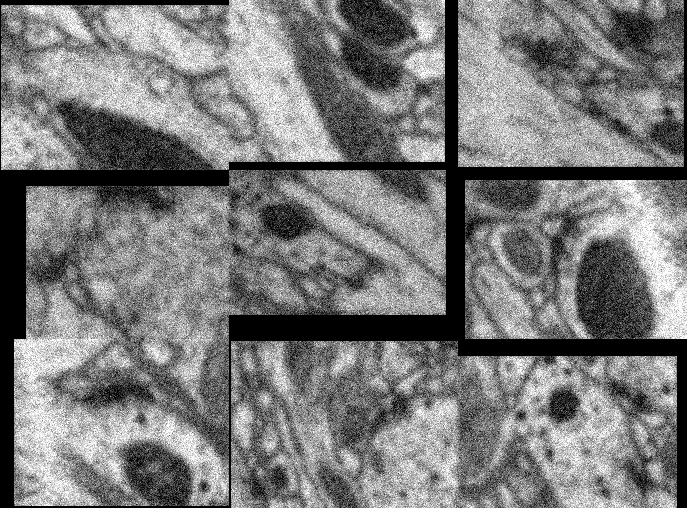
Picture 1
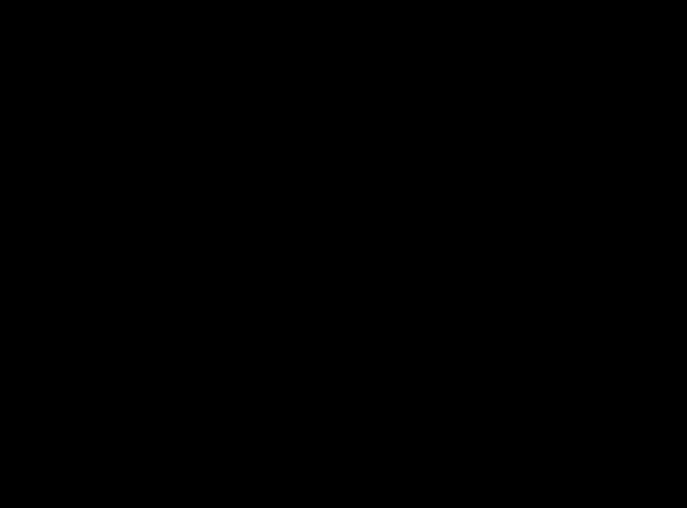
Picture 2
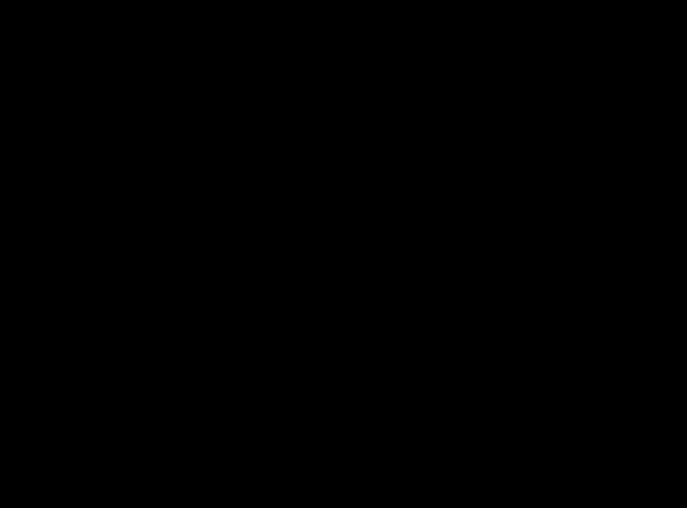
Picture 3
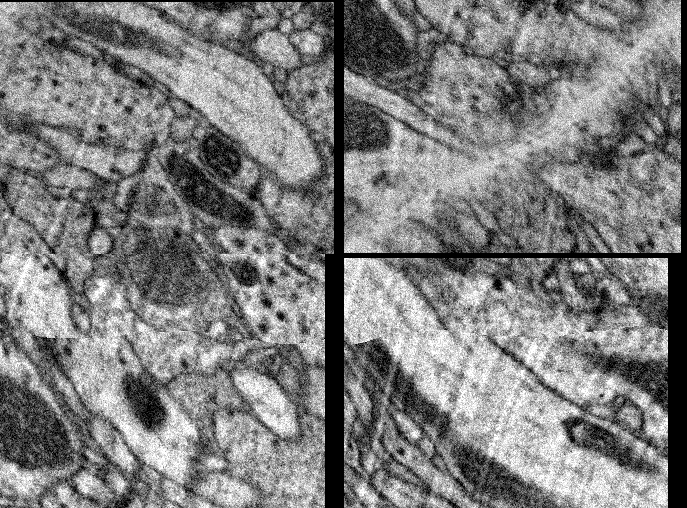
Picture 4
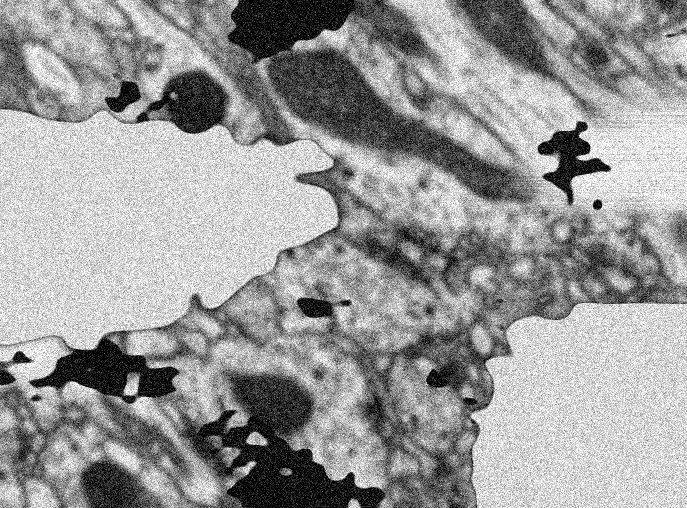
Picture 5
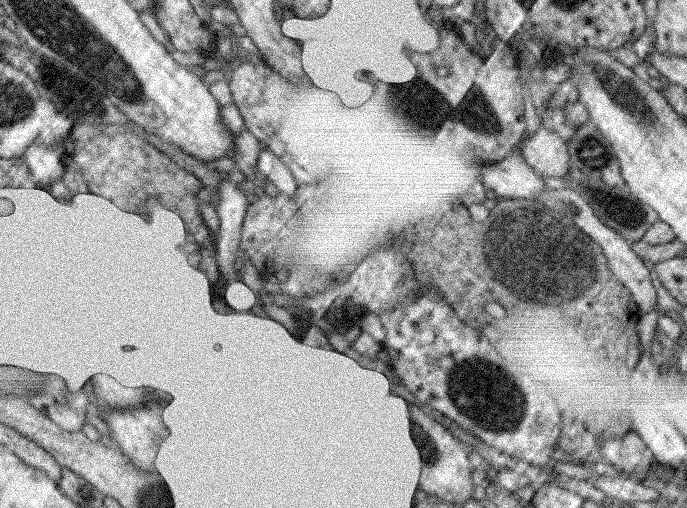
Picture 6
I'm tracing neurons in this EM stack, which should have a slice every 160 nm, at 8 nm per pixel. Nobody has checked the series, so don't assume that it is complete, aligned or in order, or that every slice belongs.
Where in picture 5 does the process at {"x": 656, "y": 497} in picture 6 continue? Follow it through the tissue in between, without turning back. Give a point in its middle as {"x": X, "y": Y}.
{"x": 100, "y": 10}

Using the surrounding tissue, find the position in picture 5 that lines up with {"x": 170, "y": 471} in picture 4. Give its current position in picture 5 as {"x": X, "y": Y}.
{"x": 190, "y": 49}

